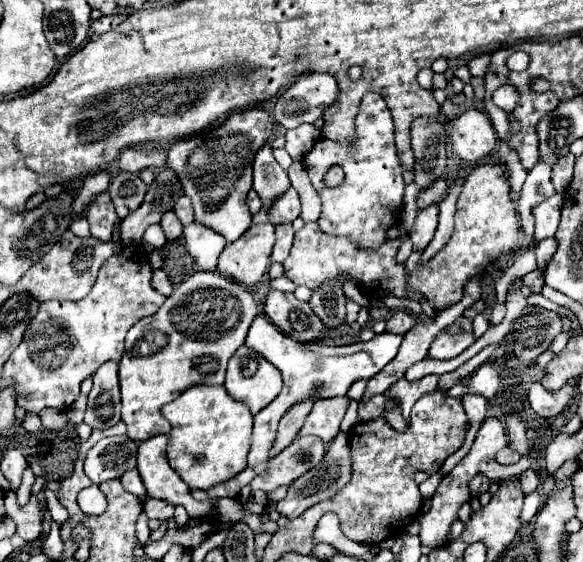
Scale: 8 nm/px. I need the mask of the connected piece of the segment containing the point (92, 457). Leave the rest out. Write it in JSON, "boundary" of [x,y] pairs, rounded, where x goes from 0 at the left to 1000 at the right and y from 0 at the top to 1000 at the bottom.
{"boundary":[[[187,776],[170,783],[146,815],[146,843],[160,861],[177,861],[194,851],[208,851],[218,836],[232,833],[235,786],[221,776]]]}

